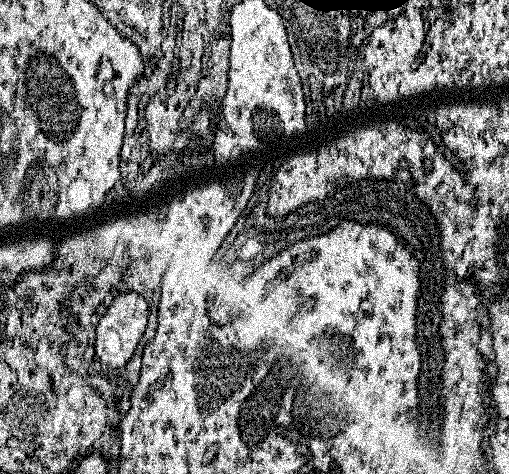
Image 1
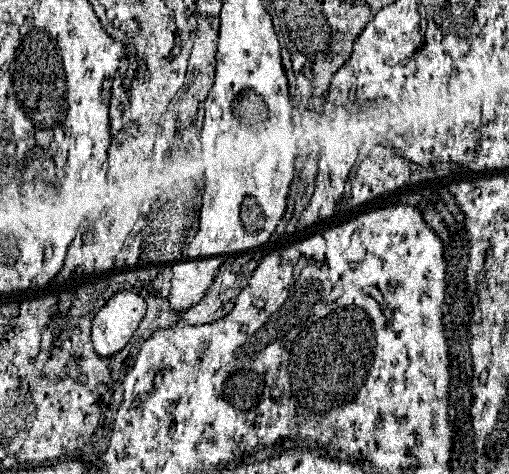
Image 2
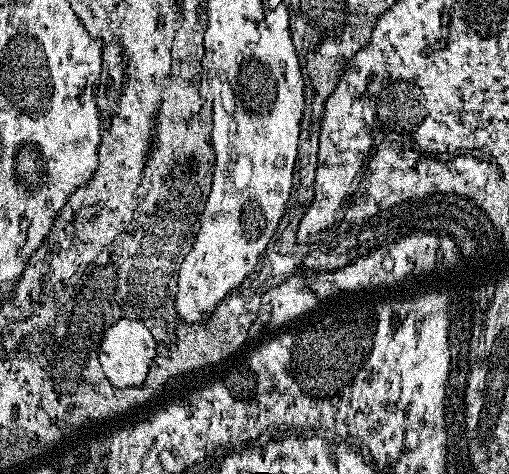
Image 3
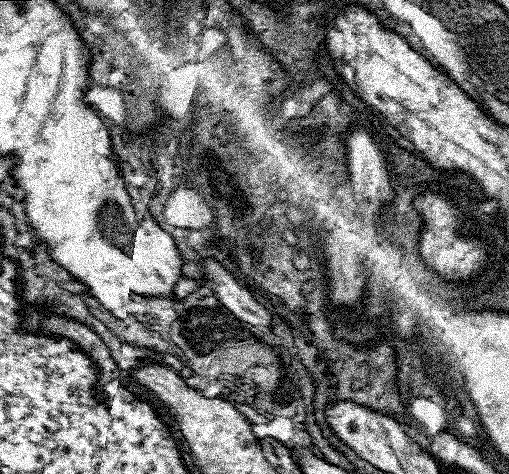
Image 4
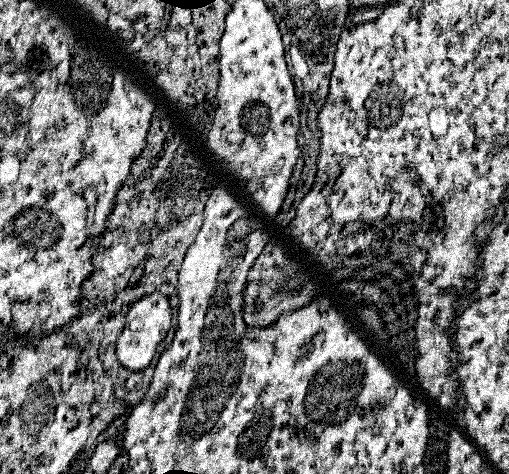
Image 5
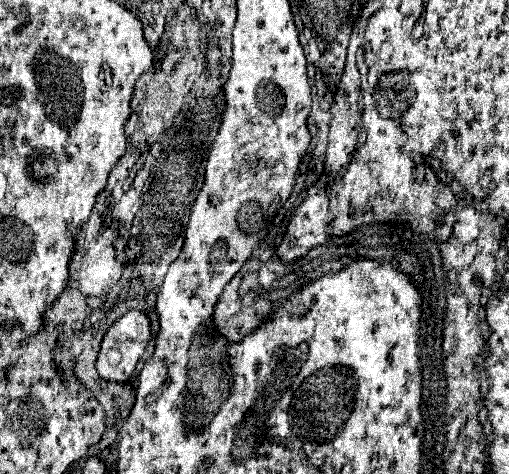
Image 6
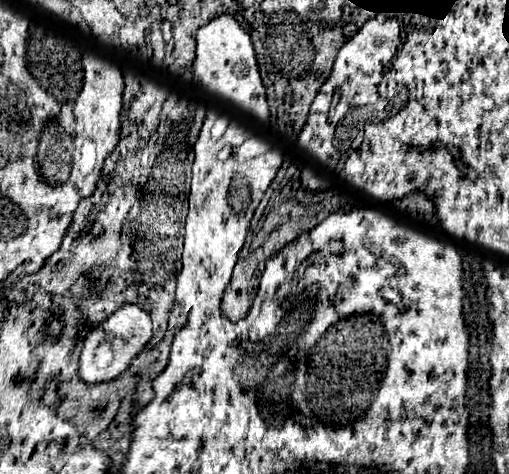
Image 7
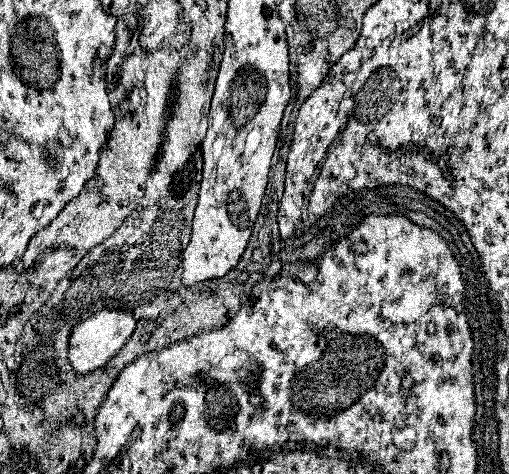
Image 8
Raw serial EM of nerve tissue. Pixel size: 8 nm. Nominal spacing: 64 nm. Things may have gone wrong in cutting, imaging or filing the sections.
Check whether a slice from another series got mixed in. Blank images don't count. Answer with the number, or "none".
4

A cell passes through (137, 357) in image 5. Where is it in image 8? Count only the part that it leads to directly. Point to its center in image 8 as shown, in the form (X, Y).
(99, 337)

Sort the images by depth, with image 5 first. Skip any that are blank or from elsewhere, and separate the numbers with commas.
5, 6, 1, 7, 2, 3, 8

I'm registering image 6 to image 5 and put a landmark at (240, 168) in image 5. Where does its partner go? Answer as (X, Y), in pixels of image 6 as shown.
(260, 148)

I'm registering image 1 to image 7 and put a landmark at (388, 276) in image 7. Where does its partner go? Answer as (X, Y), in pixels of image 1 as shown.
(361, 287)

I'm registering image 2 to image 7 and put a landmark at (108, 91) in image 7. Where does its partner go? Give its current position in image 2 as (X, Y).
(99, 128)

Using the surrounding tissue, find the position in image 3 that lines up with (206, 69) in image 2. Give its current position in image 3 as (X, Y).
(198, 57)

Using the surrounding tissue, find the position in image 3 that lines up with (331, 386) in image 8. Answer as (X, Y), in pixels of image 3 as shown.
(331, 354)

